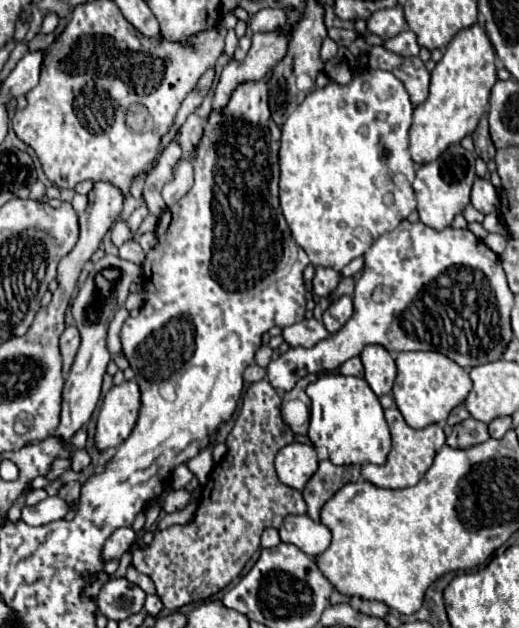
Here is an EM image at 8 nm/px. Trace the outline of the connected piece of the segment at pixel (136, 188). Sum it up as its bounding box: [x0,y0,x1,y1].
[130,171,148,199]

